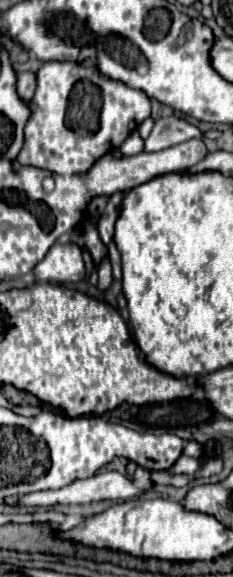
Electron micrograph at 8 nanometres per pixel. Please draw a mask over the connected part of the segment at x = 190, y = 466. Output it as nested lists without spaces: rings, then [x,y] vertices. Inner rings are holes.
[[[182,455],[182,457],[172,465],[170,473],[176,473],[176,475],[180,475],[180,473],[188,473],[188,475],[192,475],[192,473],[196,473],[200,467],[202,467],[202,465],[200,465],[198,459],[192,459],[192,457]]]

